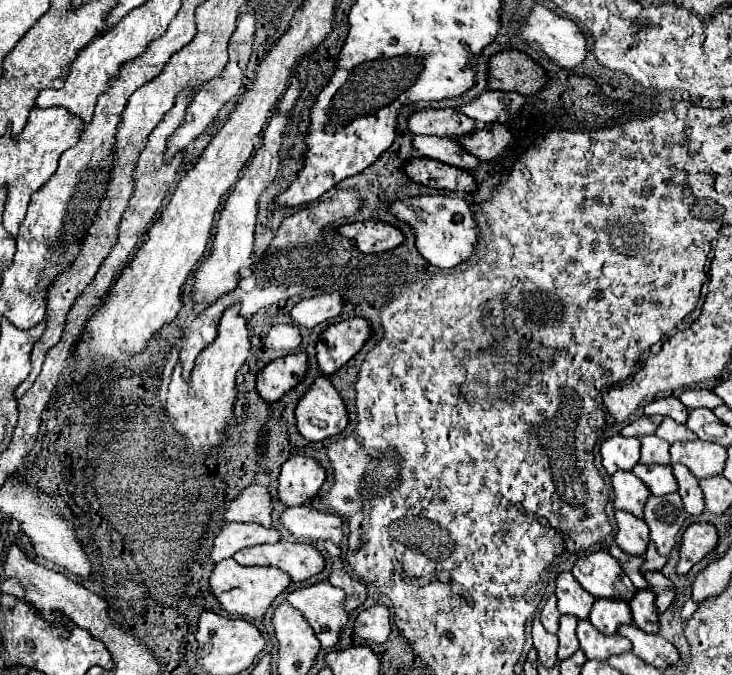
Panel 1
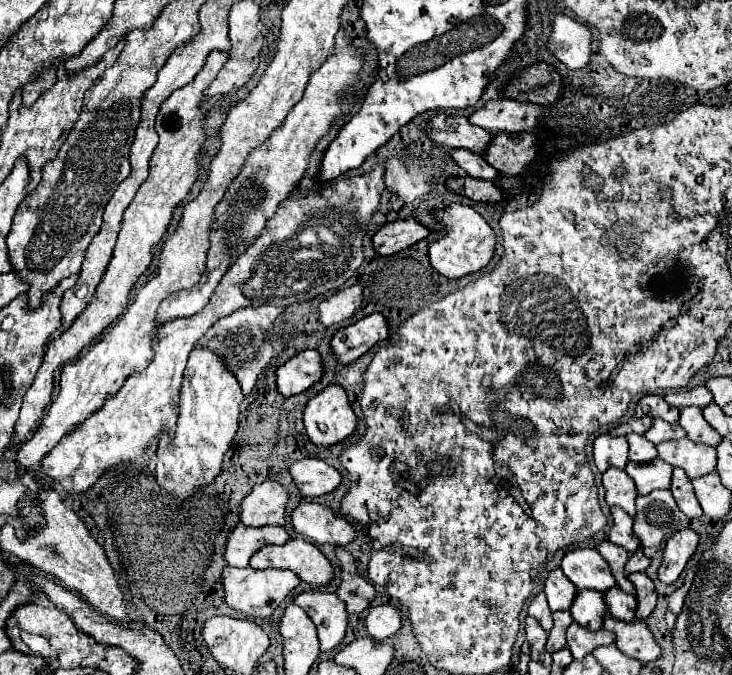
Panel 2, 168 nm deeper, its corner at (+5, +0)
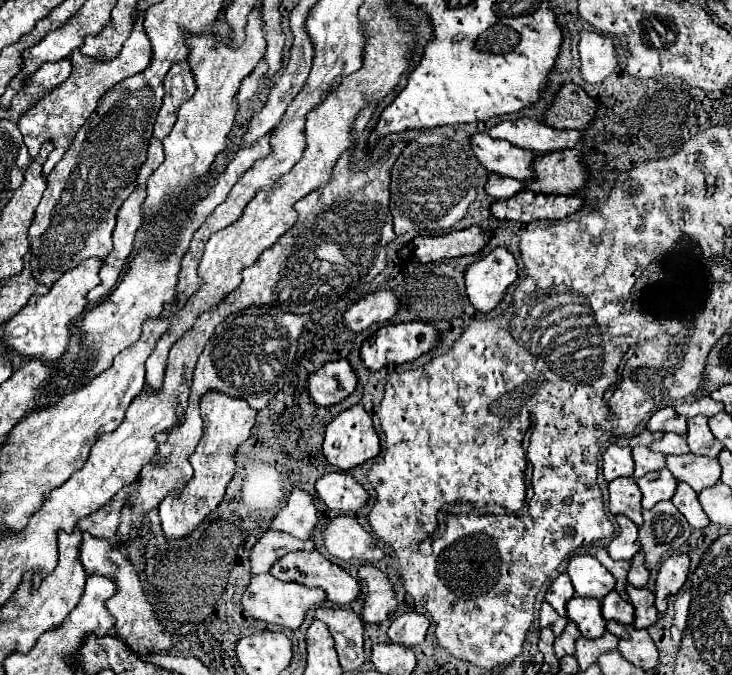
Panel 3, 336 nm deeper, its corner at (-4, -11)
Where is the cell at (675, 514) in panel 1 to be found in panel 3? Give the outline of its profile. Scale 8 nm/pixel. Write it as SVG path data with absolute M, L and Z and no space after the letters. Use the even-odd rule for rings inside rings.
M659 502L651 510L643 510L643 518L645 518L645 524L639 528L639 542L645 552L645 568L653 570L665 556L675 554L687 542L693 528L671 502Z

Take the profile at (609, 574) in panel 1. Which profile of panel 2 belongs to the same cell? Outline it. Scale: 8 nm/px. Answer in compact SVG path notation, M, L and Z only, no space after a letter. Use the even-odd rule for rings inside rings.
M576 549L562 559L564 575L576 585L576 589L594 589L606 593L616 587L616 579L610 573L604 557L596 549Z

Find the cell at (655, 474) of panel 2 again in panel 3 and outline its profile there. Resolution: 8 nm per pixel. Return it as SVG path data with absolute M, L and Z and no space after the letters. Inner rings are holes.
M667 468L645 474L637 484L643 492L645 510L653 508L661 500L671 500L671 496L675 494L675 488L677 488L677 480L673 478L673 474Z

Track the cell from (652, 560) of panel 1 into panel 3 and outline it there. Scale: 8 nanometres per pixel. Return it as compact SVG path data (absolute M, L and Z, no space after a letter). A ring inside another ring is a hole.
M637 552L633 556L633 560L631 560L631 570L629 570L627 580L633 586L645 586L647 580L649 580L649 570L643 566L643 558L645 558L645 554L643 552Z

